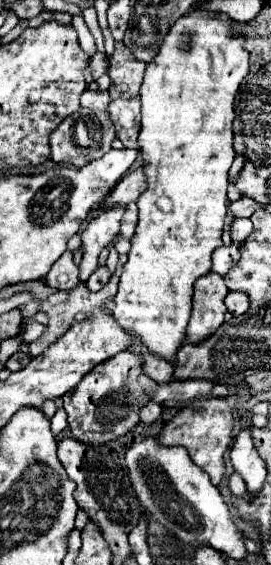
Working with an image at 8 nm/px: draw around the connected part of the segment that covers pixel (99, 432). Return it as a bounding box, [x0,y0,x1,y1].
[63,352,155,444]

